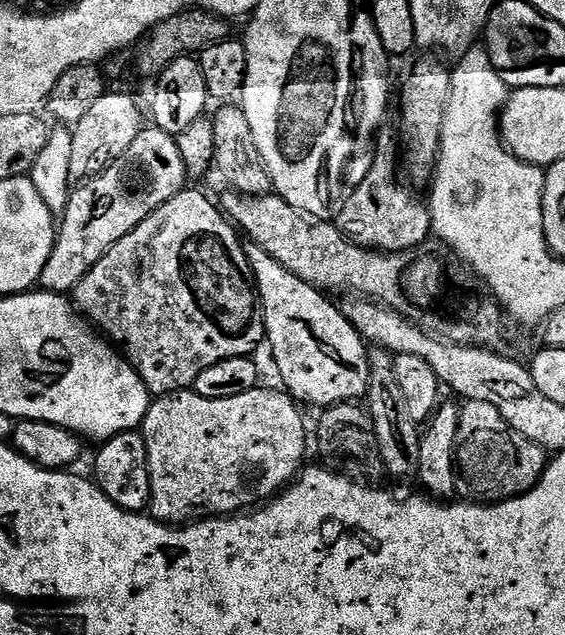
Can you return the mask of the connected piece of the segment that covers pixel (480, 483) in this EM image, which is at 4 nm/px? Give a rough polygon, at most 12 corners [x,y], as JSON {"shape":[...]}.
{"shape":[[461,405],[456,467],[478,502],[523,496],[548,463],[496,406]]}

